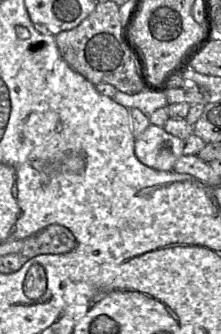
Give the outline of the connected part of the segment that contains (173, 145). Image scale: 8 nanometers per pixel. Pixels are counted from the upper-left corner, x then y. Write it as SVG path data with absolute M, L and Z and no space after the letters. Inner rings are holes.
M149 125L135 138L134 152L145 166L172 171L176 161L183 155L183 141L167 133L163 127Z

